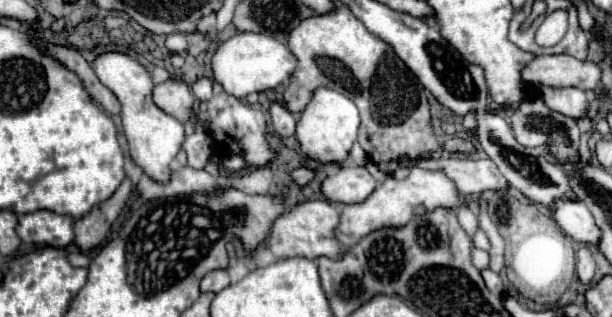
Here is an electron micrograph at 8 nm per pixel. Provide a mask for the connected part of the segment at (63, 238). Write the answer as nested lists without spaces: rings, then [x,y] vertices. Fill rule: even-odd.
[[[35,211],[19,217],[17,233],[23,243],[69,247],[75,237],[73,223],[75,219],[69,215],[57,215],[53,211]]]

